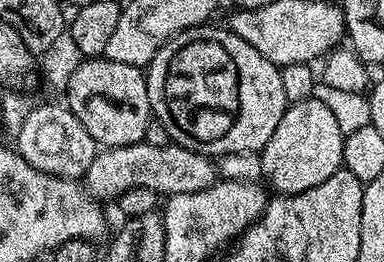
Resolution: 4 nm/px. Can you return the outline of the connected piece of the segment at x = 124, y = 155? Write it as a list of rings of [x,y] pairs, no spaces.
[[[141,142],[97,151],[94,162],[90,162],[90,170],[86,170],[82,177],[82,184],[91,196],[101,202],[107,202],[115,201],[126,190],[138,186],[146,186],[146,190],[154,190],[164,198],[192,194],[209,188],[217,179],[213,157],[202,152],[186,150],[180,144],[171,142],[166,146],[150,146]]]

